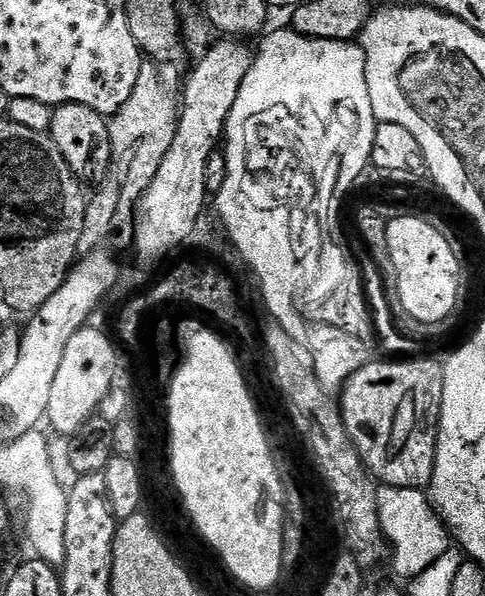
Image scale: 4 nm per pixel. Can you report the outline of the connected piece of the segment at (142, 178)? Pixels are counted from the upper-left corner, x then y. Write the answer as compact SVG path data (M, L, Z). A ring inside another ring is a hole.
M143 64L140 79L136 79L136 87L132 87L132 95L128 95L128 103L109 118L110 172L97 186L98 194L91 196L86 206L82 228L83 250L97 250L117 229L124 228L126 224L127 228L135 220L139 201L148 191L152 179L156 179L156 171L160 171L160 163L164 163L168 147L172 147L172 139L178 130L180 105L158 73L161 73L159 66Z

